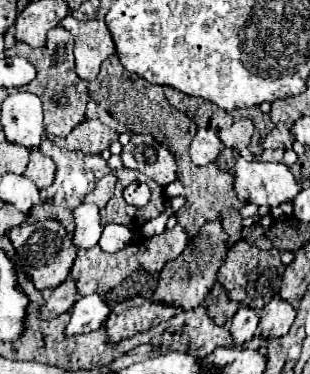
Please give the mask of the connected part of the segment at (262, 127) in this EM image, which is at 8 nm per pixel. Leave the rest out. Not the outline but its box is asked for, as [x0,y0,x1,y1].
[240,106,273,156]

